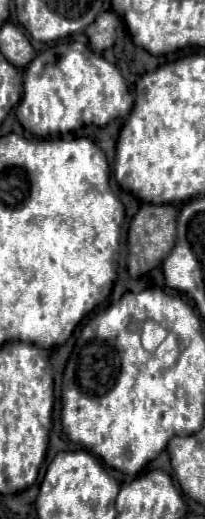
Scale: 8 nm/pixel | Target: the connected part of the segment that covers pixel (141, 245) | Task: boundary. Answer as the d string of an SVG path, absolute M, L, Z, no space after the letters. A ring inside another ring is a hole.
M141 205L139 213L131 219L129 225L129 275L141 277L155 269L173 249L175 245L175 223L177 209L173 205Z

